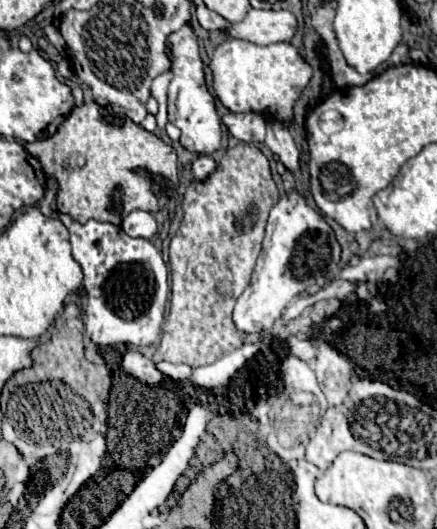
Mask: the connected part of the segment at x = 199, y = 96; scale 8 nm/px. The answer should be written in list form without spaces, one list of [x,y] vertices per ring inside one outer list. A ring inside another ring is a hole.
[[[186,24],[178,32],[172,32],[168,36],[168,40],[170,40],[172,52],[174,52],[174,64],[172,64],[174,78],[168,88],[168,122],[172,122],[174,126],[180,128],[180,132],[182,132],[180,144],[186,150],[196,152],[196,154],[212,154],[220,148],[222,124],[220,124],[220,116],[214,106],[214,98],[206,88],[204,64],[198,54],[198,40],[196,40],[190,24]]]

